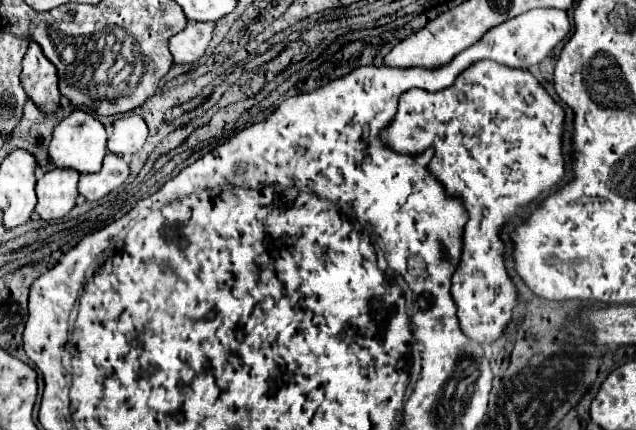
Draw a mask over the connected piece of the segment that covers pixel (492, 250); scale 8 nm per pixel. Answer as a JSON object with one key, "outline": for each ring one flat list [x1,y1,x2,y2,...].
{"outline":[[482,60,466,68,456,78,452,88,444,88,440,92,426,92,418,88,406,90,400,96,396,116,378,134,384,146,406,156,420,156,420,152,434,148,436,154,428,164,428,172,446,188,448,196,458,196,464,202,468,222,464,226,464,246,460,254,460,264,452,274,450,292,460,310,458,320,462,332,478,344,498,342,508,324,512,322,514,308,520,302,516,284,512,282,506,270,506,244,500,238,500,230,508,220,518,214,518,210,526,208,542,192,554,188,556,184,560,184,560,178,564,178,564,120,564,108,554,102,546,88,528,70,512,70,508,66]]}

